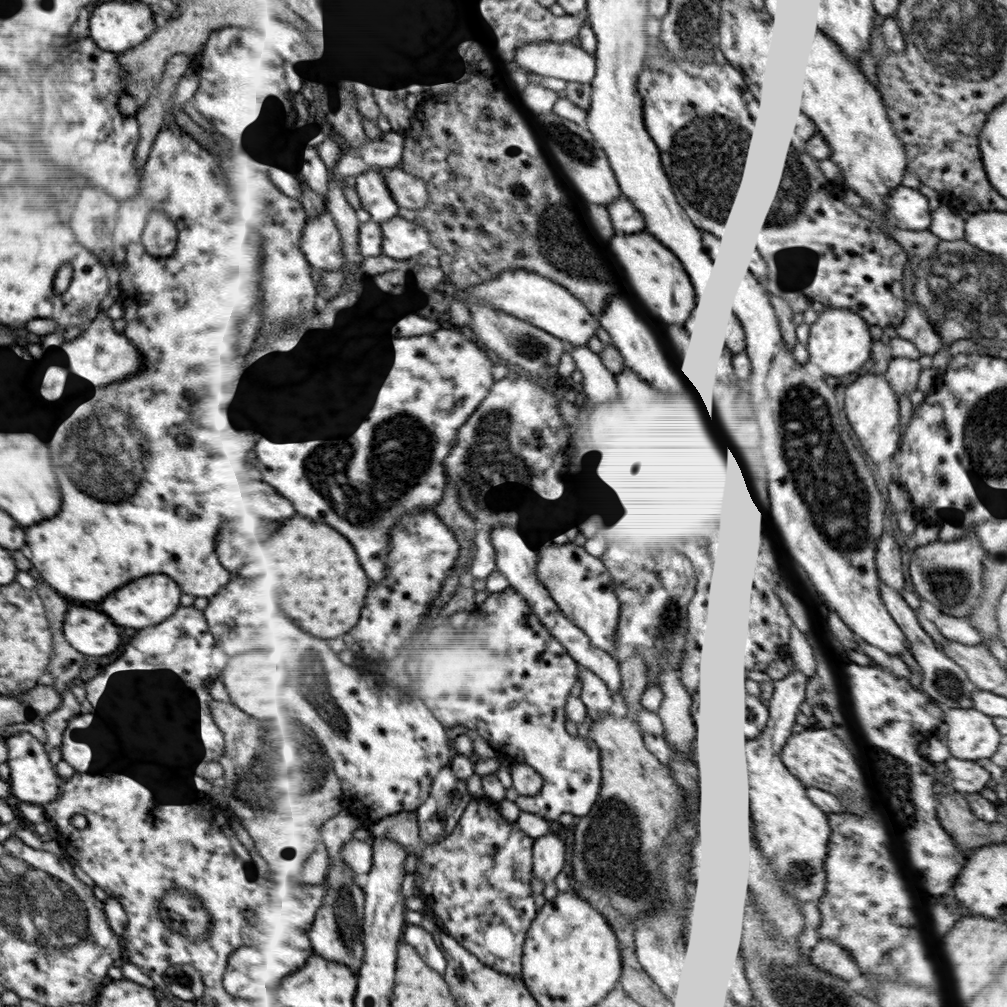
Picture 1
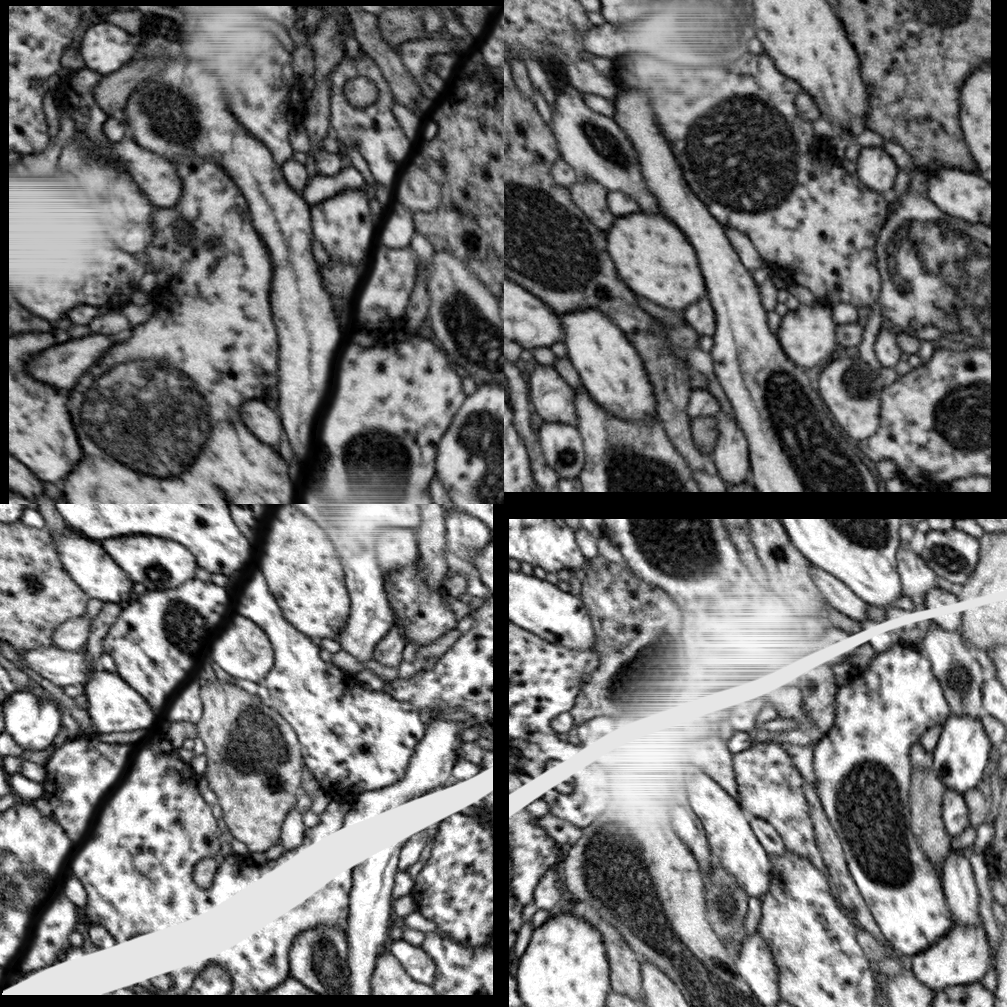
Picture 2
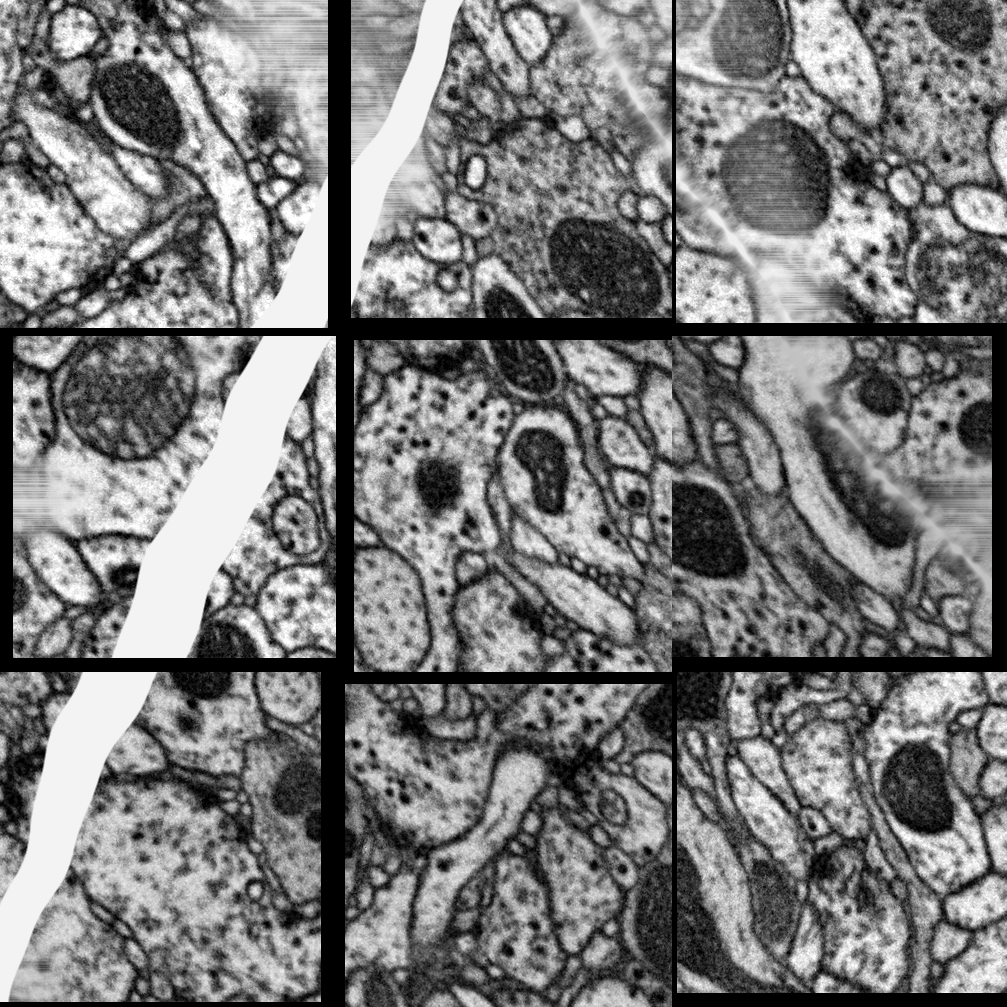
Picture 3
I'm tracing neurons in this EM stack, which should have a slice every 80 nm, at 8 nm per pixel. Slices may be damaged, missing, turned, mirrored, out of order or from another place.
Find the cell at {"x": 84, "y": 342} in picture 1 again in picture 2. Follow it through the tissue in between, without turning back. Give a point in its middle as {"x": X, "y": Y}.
{"x": 60, "y": 367}

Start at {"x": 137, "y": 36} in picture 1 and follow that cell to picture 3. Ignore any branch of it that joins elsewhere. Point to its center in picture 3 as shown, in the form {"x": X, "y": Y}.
{"x": 74, "y": 31}

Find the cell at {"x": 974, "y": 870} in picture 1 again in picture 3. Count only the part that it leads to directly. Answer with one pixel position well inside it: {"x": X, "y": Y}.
{"x": 992, "y": 899}

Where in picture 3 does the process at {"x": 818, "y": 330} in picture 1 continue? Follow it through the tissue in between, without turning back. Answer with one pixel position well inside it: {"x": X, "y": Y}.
{"x": 822, "y": 358}

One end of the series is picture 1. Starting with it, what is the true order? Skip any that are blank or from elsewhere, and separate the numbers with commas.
1, 2, 3

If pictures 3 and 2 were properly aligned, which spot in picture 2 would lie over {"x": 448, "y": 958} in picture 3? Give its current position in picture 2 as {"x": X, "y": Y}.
{"x": 390, "y": 922}

